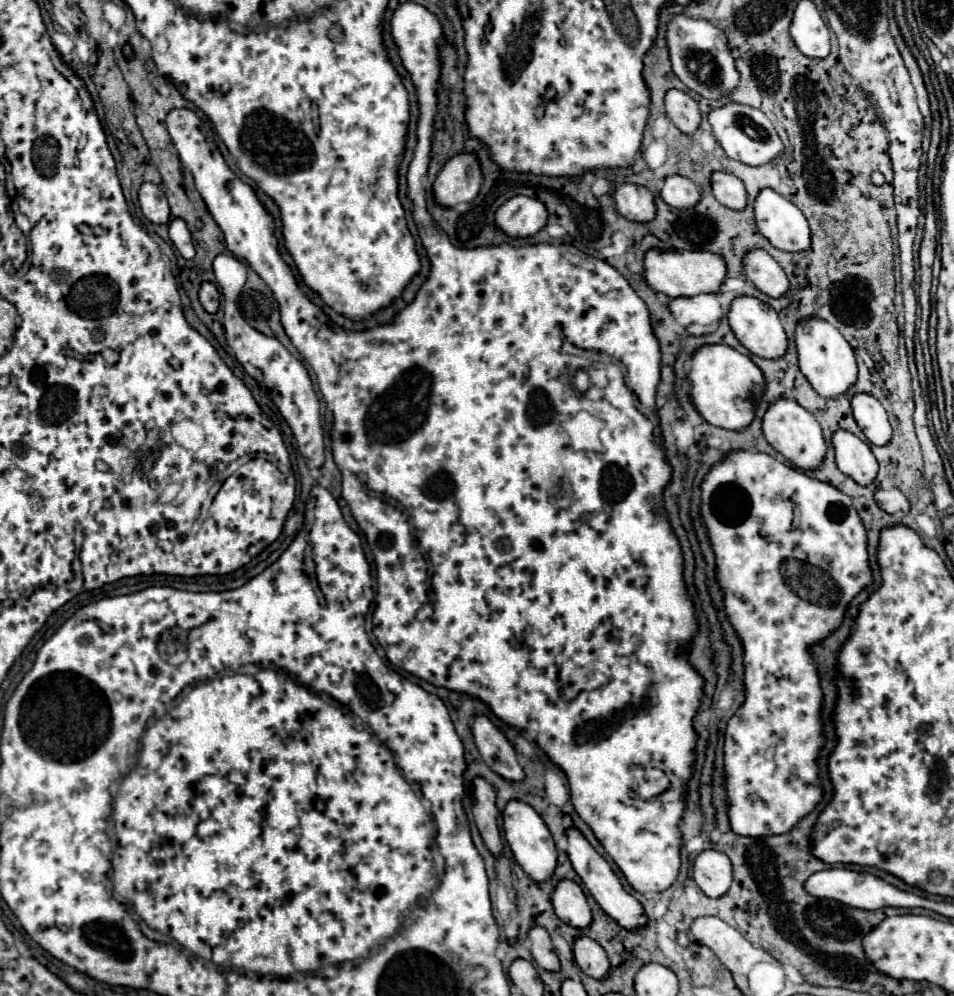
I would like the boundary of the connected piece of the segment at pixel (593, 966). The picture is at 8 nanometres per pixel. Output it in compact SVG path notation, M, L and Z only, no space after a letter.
M588 936L576 938L574 958L576 958L576 964L580 966L580 970L592 978L602 980L610 972L610 962L608 962L604 948Z

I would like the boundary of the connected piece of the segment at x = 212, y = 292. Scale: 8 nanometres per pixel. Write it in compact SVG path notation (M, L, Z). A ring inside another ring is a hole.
M204 282L200 286L198 294L200 294L200 302L202 302L204 310L214 314L218 310L218 306L220 306L220 292L218 292L218 288L214 284L210 284L210 282Z

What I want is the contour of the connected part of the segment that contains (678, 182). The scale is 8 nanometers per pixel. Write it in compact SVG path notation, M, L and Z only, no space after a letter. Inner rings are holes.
M668 176L664 180L664 188L660 190L660 196L664 198L666 204L670 204L672 208L678 210L686 210L686 208L694 208L700 202L700 190L698 186L684 178L684 176Z

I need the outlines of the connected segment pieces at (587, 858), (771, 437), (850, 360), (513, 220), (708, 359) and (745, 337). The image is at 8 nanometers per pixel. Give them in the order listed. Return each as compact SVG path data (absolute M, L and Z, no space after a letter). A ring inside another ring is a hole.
M570 828L566 832L568 836L568 856L570 856L570 862L576 870L576 874L582 878L584 886L588 888L588 892L594 896L594 900L598 902L598 906L612 918L618 922L620 928L624 930L638 930L638 928L644 928L648 924L648 916L644 912L644 906L624 890L624 886L620 884L618 876L612 872L610 864L588 844L588 840L580 834L580 830L576 828Z
M780 398L774 404L770 404L770 408L764 414L762 430L764 430L768 444L776 452L780 452L786 460L790 460L796 468L800 468L804 472L816 470L826 458L826 442L822 436L822 428L818 424L818 420L808 410L802 410L802 406L798 406L798 402Z
M808 318L806 322L800 322L796 328L796 348L802 374L822 398L838 398L856 384L858 366L854 350L850 348L846 338L828 322L822 322L820 318Z
M514 196L496 210L496 226L510 238L528 238L546 226L546 206L528 196Z
M726 344L702 346L692 356L692 370L688 376L692 382L690 394L694 406L706 422L726 430L744 430L754 420L754 406L764 394L766 380L750 356L744 356Z
M752 296L736 298L732 302L732 306L730 306L728 322L730 322L732 332L740 340L740 344L744 348L748 348L752 354L762 356L762 358L772 358L772 360L782 358L786 354L786 350L788 350L788 336L786 336L786 332L782 328L782 322L780 322L776 310L766 306L758 298L752 298Z

